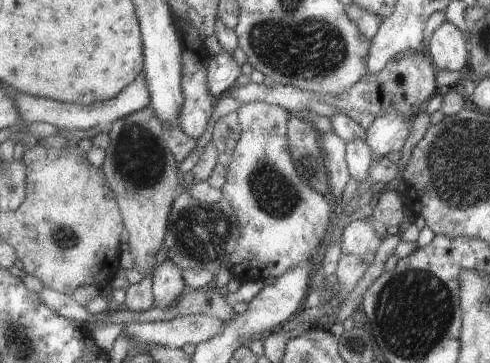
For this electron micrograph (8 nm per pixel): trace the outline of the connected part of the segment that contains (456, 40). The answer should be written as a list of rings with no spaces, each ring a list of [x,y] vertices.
[[[445,21],[432,33],[430,55],[436,70],[467,71],[469,64],[469,43],[461,30],[450,21]]]

